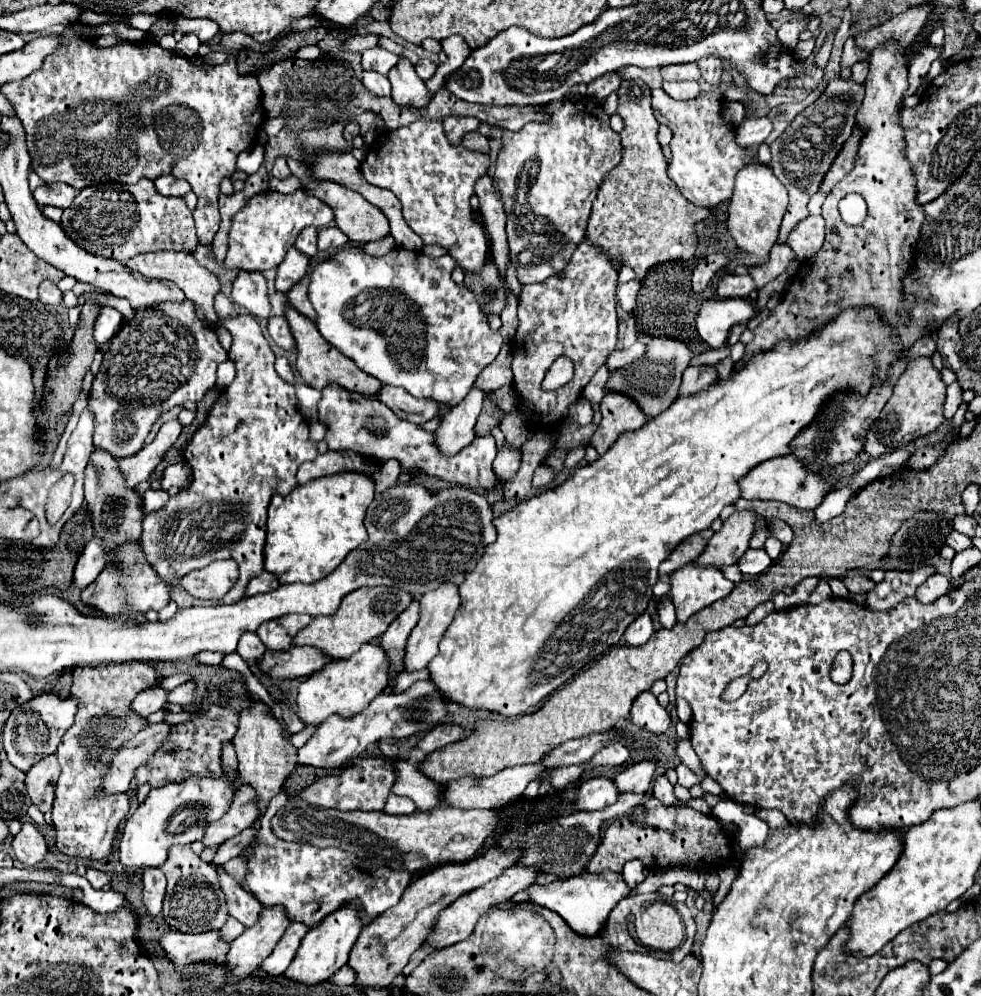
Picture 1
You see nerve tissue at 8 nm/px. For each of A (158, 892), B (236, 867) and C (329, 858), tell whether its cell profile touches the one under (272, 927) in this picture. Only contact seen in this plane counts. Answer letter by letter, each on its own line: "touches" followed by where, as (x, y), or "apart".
A: apart
B: apart
C: touches (282, 906)

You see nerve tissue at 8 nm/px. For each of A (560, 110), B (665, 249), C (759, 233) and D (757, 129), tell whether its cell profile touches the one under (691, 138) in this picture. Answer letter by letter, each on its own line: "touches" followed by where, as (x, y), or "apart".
A: apart
B: touches (680, 190)
C: touches (734, 177)
D: touches (736, 141)

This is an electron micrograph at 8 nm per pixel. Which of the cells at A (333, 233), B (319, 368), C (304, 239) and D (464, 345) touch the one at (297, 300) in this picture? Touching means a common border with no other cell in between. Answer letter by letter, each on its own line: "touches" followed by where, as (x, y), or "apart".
A: apart
B: touches (300, 312)
C: apart
D: touches (309, 298)

